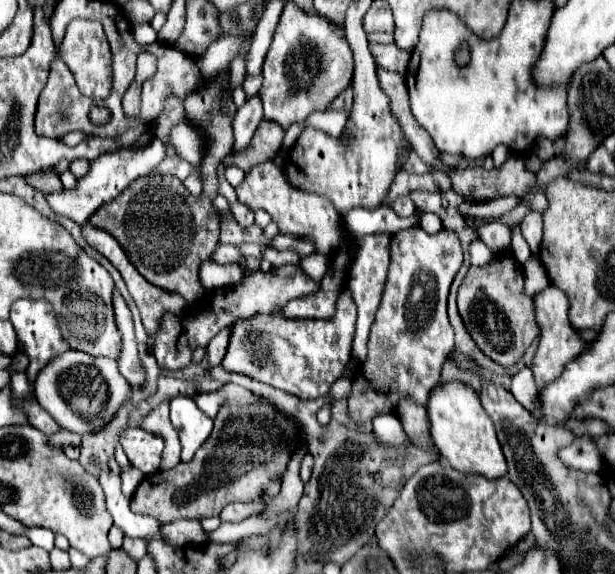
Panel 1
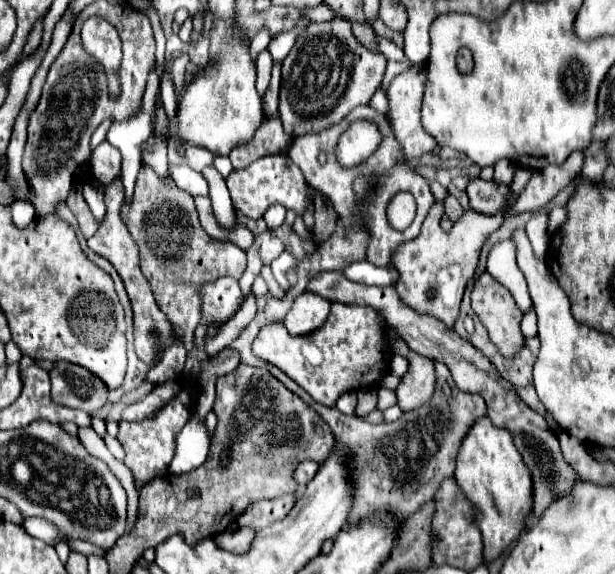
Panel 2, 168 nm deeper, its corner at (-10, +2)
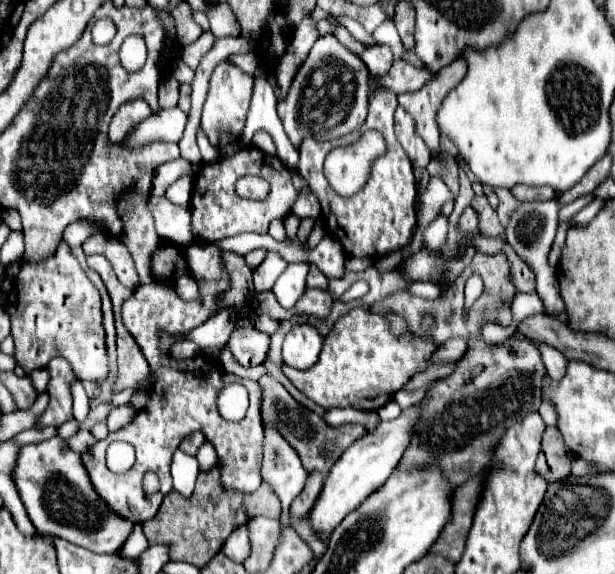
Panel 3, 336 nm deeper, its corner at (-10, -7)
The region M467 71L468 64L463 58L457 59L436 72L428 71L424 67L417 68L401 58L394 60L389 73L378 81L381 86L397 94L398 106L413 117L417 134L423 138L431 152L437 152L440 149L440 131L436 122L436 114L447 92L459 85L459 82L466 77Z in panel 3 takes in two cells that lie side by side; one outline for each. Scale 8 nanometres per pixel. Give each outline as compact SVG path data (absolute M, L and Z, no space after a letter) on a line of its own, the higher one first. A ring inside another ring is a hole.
M403 58L394 60L387 75L378 81L384 88L395 94L419 91L434 76L434 72L426 68L417 68L404 61Z
M463 58L434 72L419 91L397 94L398 106L413 117L417 134L423 138L431 152L440 149L440 131L436 114L451 88L457 87L466 77L468 64Z

